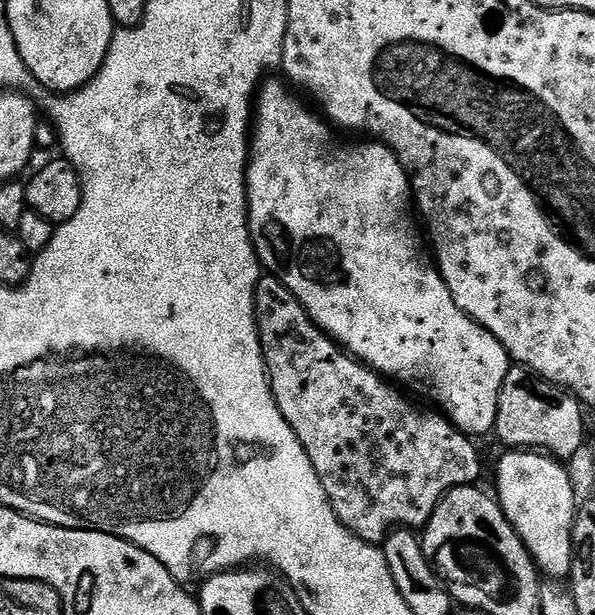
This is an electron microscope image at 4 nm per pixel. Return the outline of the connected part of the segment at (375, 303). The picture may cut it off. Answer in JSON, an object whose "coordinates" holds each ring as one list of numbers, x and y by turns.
{"coordinates":[[268,79,257,93,257,115,253,120,253,135,249,140,247,158,247,224,251,228,251,241,255,247,255,253,259,256,260,265,270,275,276,276,295,295,304,310,311,316,311,320,322,332,326,332,340,349,346,350,360,364,366,364,380,376,390,378,392,381,424,380,431,387,436,402,443,407,442,415,450,420,459,431,467,433,472,438,480,438,479,436,485,435,486,432,488,435,494,429,501,386,513,367,513,361,507,355,505,346,501,346,501,342,497,342,497,338,493,338,489,330,482,328,476,320,469,319,461,311,449,286,443,280,443,275,439,273,438,267,429,259,428,253,427,256,423,253,419,232,415,229,414,222,411,221,413,193,407,171,403,169,401,162,393,154,393,150,386,148,383,144,378,142,346,144,345,141,338,140,334,136,336,133,329,127,328,121,322,115,314,116,294,96,296,93,282,79,279,79,280,81,270,80]]}

